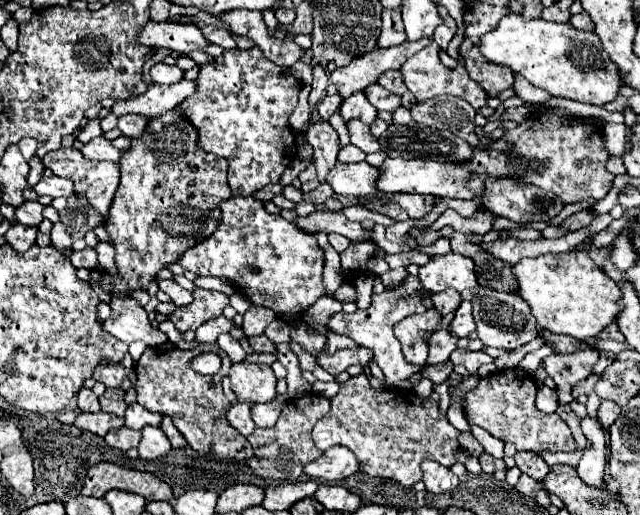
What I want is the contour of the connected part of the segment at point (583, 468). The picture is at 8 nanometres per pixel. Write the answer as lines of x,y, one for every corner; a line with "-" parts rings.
585,417
581,421
581,429
585,437
591,441
589,451
581,457
577,465
577,473
587,483
589,487
601,489
605,485
605,467
607,467
607,443
605,443
605,433
599,429
597,421
591,417

